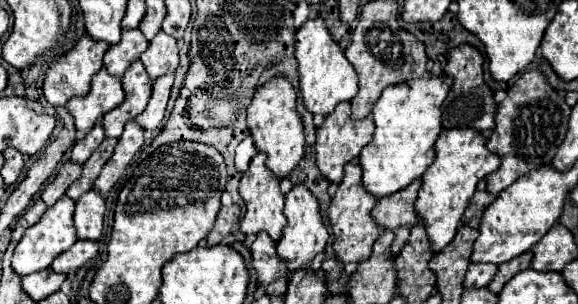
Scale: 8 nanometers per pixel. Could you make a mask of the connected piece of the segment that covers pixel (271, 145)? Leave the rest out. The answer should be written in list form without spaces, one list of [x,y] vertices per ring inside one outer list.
[[[273,76],[263,86],[257,88],[247,108],[247,126],[255,138],[257,150],[267,154],[267,166],[279,178],[291,174],[291,170],[305,154],[305,128],[297,112],[297,92],[285,76]]]

